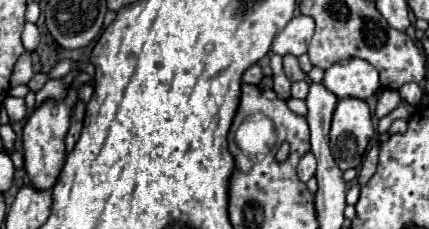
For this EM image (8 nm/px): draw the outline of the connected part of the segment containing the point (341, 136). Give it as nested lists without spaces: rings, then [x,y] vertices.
[[[356,97],[340,99],[330,129],[330,149],[338,167],[342,171],[360,167],[372,137],[374,127],[368,103]]]

